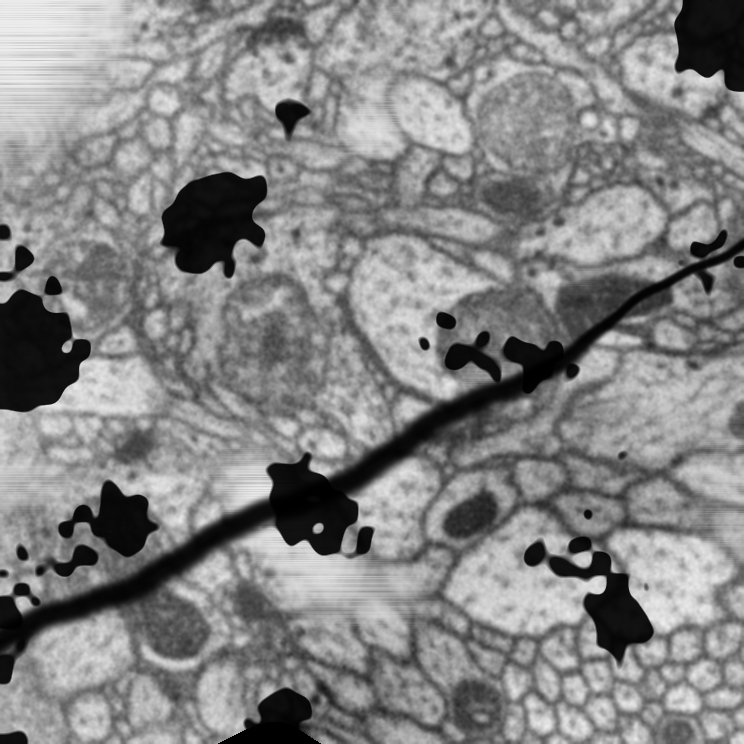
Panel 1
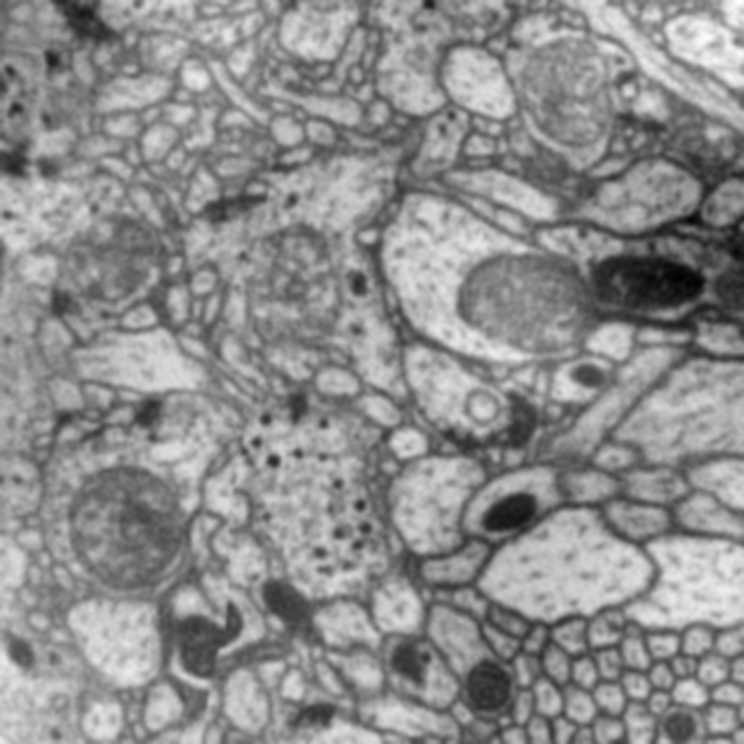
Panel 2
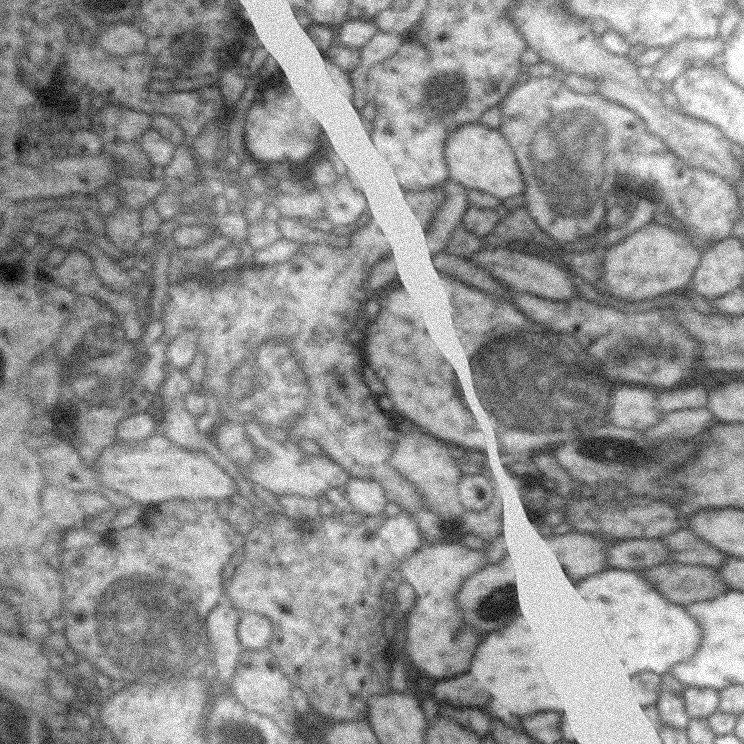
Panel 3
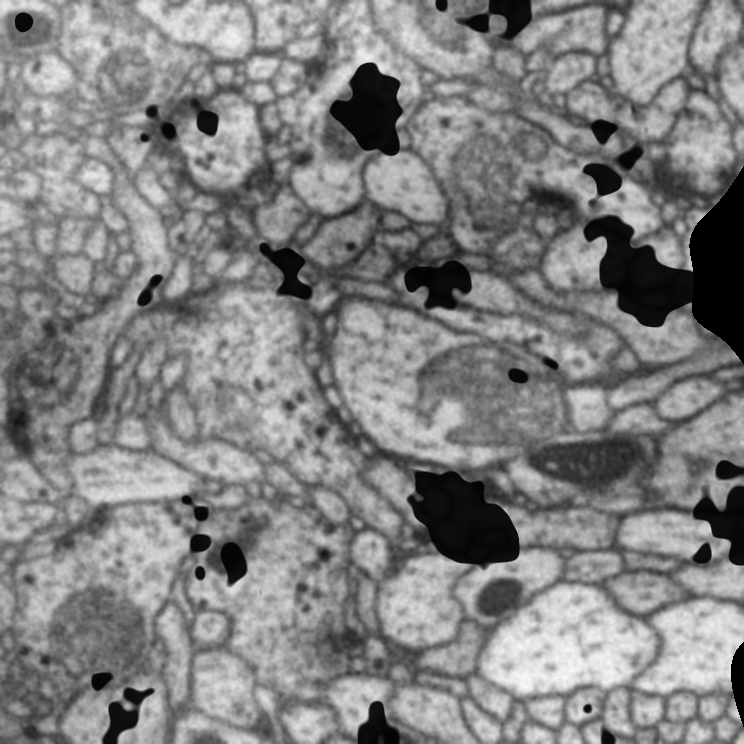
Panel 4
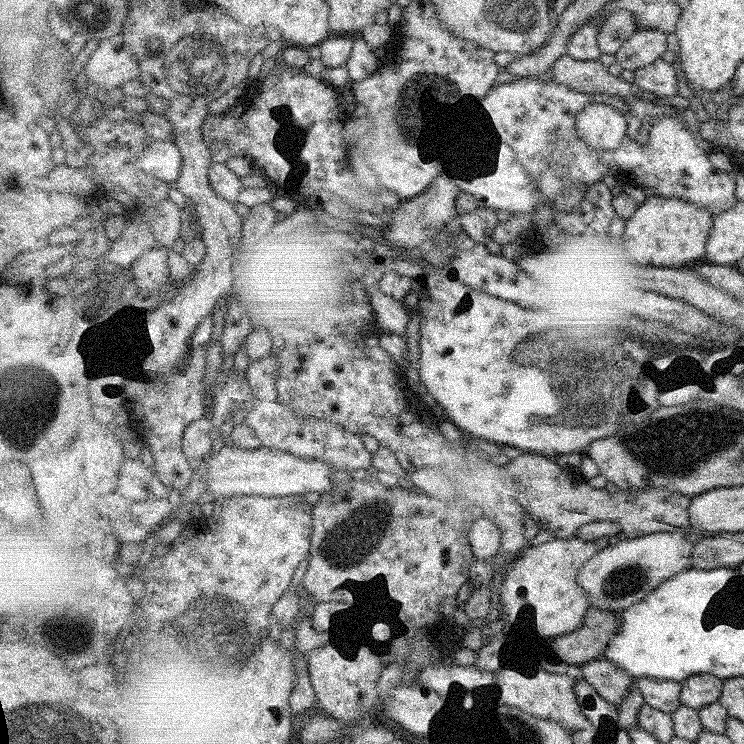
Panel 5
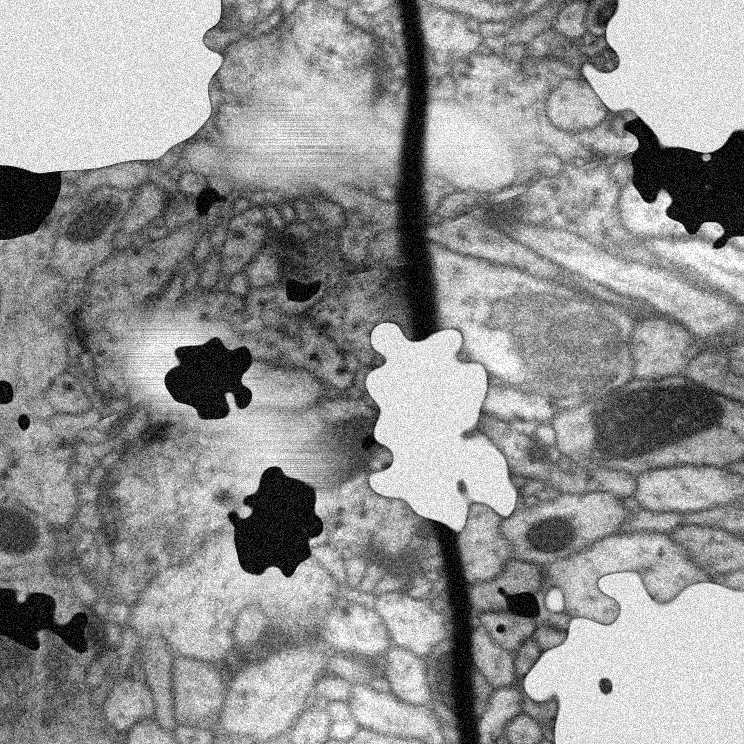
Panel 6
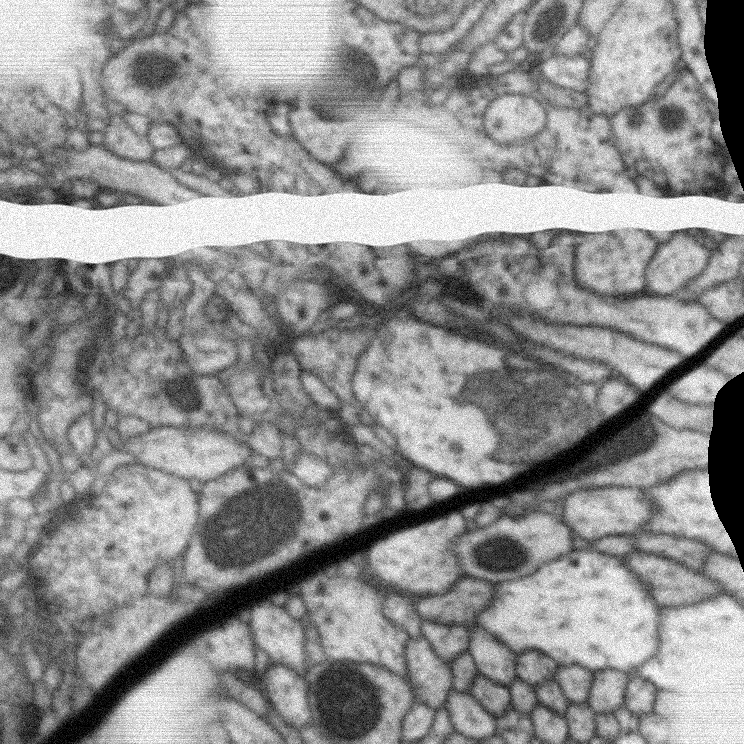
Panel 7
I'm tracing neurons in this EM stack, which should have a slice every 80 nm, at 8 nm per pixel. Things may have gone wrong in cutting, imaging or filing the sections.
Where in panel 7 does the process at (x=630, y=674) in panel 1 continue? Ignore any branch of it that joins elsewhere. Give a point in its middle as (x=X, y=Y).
(x=576, y=682)

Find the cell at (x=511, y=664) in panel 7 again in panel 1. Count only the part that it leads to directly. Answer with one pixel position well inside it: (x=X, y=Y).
(x=561, y=648)

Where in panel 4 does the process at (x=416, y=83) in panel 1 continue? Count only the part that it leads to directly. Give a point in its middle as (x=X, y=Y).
(x=400, y=181)

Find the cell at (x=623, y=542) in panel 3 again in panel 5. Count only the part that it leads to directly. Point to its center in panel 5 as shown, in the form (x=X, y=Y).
(x=713, y=553)

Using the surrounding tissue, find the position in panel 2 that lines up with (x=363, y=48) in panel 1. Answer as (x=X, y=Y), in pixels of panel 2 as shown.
(x=407, y=8)

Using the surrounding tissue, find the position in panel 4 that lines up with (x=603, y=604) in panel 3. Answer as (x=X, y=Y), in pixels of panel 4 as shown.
(x=546, y=621)

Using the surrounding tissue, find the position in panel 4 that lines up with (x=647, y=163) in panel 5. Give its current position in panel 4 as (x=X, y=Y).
(x=573, y=185)

